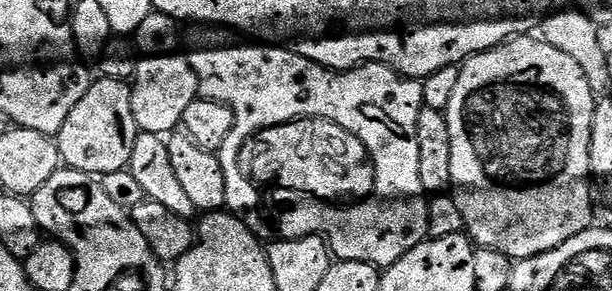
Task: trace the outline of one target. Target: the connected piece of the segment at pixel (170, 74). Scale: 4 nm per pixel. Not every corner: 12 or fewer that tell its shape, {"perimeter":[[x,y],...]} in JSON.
{"perimeter":[[183,55],[143,57],[130,87],[140,133],[174,134],[199,97]]}

